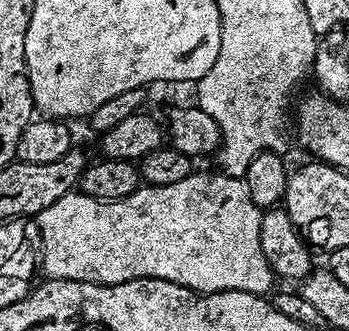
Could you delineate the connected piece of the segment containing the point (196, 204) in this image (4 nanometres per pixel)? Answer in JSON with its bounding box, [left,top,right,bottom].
[38,173,274,297]

